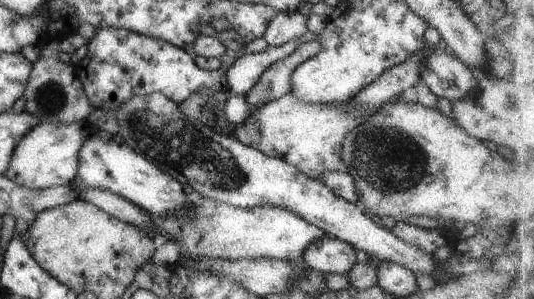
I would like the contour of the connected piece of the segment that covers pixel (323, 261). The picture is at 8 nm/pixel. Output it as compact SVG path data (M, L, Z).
M325 234L317 241L311 242L303 251L302 261L314 271L325 274L345 275L357 263L356 248L349 243Z

